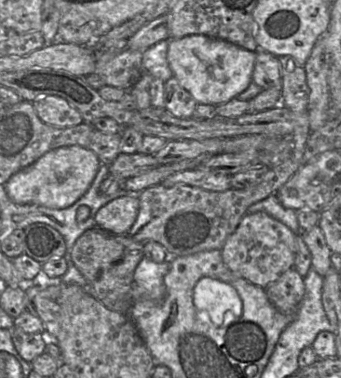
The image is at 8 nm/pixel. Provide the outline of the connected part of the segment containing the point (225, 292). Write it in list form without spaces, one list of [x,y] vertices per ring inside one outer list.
[[[201,278],[193,290],[197,311],[206,313],[215,326],[227,326],[242,315],[242,301],[237,290],[228,283]]]

